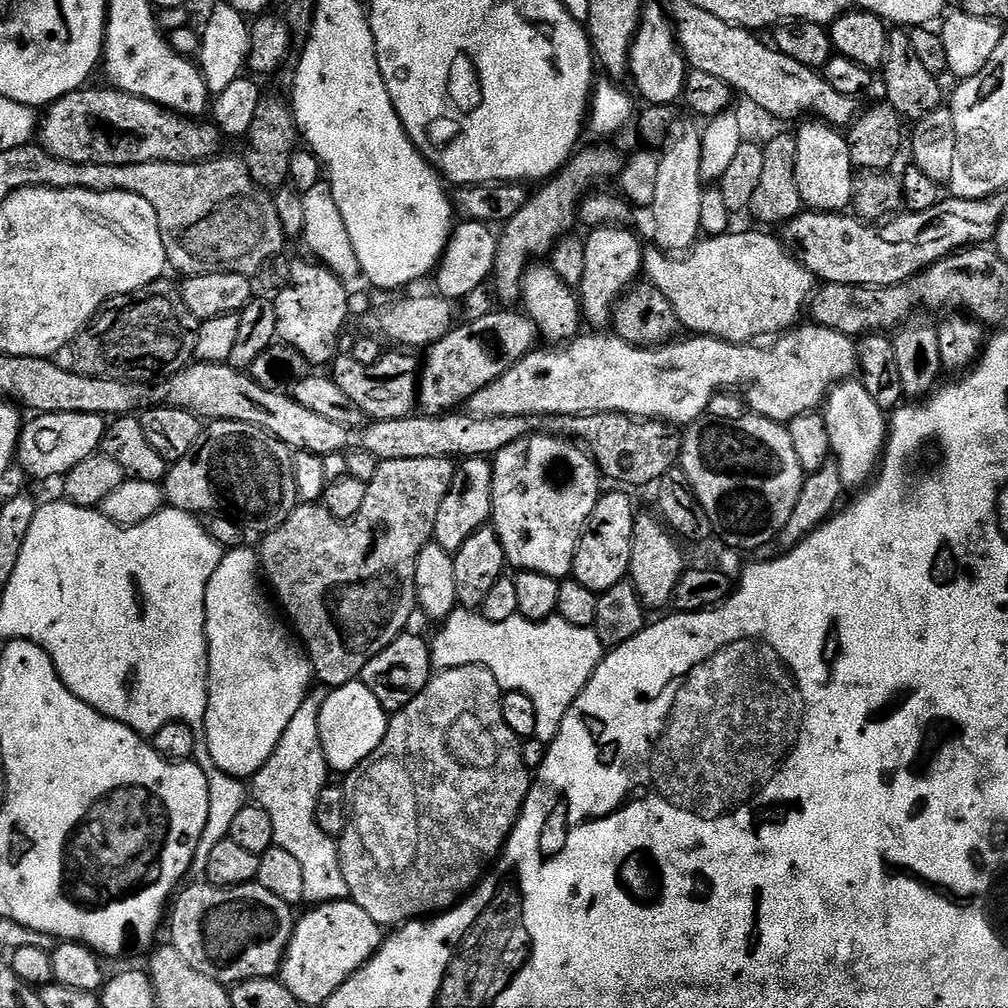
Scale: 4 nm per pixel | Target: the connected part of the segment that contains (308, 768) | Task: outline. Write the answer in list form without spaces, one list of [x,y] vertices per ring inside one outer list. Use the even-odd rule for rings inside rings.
[[[313,687],[302,706],[298,706],[298,714],[290,718],[290,726],[286,726],[274,754],[270,754],[268,761],[250,780],[251,799],[266,810],[270,822],[274,822],[275,847],[298,858],[302,866],[304,904],[308,906],[349,899],[337,837],[326,834],[326,830],[318,826],[316,817],[322,790],[330,783],[330,769],[318,734],[318,714],[328,693],[327,687]]]

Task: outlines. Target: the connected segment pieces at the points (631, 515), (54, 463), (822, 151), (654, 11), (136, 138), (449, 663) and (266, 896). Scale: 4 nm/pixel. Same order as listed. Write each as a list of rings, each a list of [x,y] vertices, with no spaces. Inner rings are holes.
[[[605,491],[600,501],[594,506],[594,514],[590,514],[588,525],[580,535],[580,544],[576,547],[576,557],[572,563],[572,576],[596,593],[610,590],[610,586],[618,586],[628,576],[632,539],[634,538],[634,522],[638,515],[637,509],[632,509],[632,500],[627,491]]]
[[[45,412],[23,425],[18,445],[18,464],[32,476],[48,480],[51,476],[67,476],[78,462],[97,455],[104,440],[105,417],[94,414],[66,414],[65,412]]]
[[[801,123],[800,132],[795,133],[798,146],[798,194],[805,209],[814,212],[844,212],[851,205],[854,191],[854,169],[847,135],[830,124],[812,123],[816,124]]]
[[[645,3],[637,26],[636,36],[629,48],[628,65],[630,80],[636,83],[640,96],[652,106],[672,106],[684,95],[686,78],[690,71],[688,61],[684,59],[684,51],[676,40],[676,28],[672,20],[664,13],[663,3]]]
[[[85,86],[78,92],[66,94],[60,100],[47,105],[48,112],[38,124],[38,143],[52,156],[75,164],[101,164],[102,166],[130,166],[146,162],[170,162],[171,164],[199,164],[201,160],[215,157],[221,151],[222,133],[215,123],[191,116],[179,116],[168,108],[158,106],[146,98],[117,92],[111,86],[92,88]]]
[[[457,607],[439,628],[440,633],[430,640],[433,669],[461,668],[478,664],[490,670],[504,692],[521,692],[532,699],[534,710],[538,710],[538,726],[541,730],[548,728],[548,716],[559,718],[566,715],[572,703],[576,701],[576,696],[582,694],[582,690],[590,682],[597,663],[606,655],[604,643],[598,638],[595,627],[570,626],[570,622],[558,615],[549,620],[533,622],[518,614],[514,618],[506,618],[506,622],[490,622],[485,620],[479,611]],[[492,632],[504,632],[504,664],[498,666],[492,661]]]
[[[207,882],[190,884],[175,897],[170,908],[171,947],[176,948],[178,954],[182,954],[182,958],[186,958],[186,962],[190,962],[194,970],[225,986],[241,984],[250,978],[275,977],[280,965],[284,963],[284,955],[296,928],[297,917],[292,916],[293,905],[282,902],[282,898],[270,894],[270,890],[255,882],[233,888],[219,888],[217,884]]]

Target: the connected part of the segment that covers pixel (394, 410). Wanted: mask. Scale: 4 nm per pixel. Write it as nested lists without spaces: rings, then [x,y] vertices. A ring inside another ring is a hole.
[[[394,350],[398,352],[385,351],[378,358],[376,365],[367,365],[358,362],[351,355],[337,355],[330,365],[332,381],[345,391],[354,404],[365,414],[365,417],[373,421],[393,420],[403,416],[413,415],[418,404],[418,393],[420,391],[421,361],[416,360],[411,351]]]

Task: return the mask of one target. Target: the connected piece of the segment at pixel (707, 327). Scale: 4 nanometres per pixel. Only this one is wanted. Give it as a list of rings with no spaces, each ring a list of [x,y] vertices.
[[[736,231],[701,239],[695,248],[679,258],[655,246],[649,247],[644,253],[642,272],[647,283],[662,290],[681,325],[685,329],[689,328],[689,333],[717,336],[719,340],[729,340],[731,344],[746,344],[759,341],[759,336],[775,337],[789,331],[809,307],[814,291],[814,277],[775,235],[772,237],[764,232]]]

